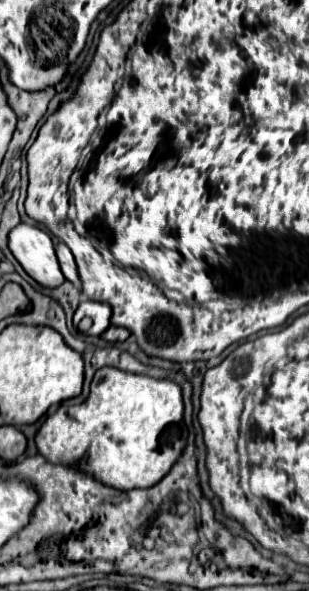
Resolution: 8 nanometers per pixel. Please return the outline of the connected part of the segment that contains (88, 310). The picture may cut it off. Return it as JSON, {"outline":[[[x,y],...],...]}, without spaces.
{"outline":[[[84,301],[84,303],[80,303],[80,307],[74,315],[74,323],[78,323],[82,317],[90,317],[94,321],[94,325],[90,327],[88,335],[102,335],[106,331],[106,327],[110,325],[110,313],[112,313],[112,307],[108,303]]]}

